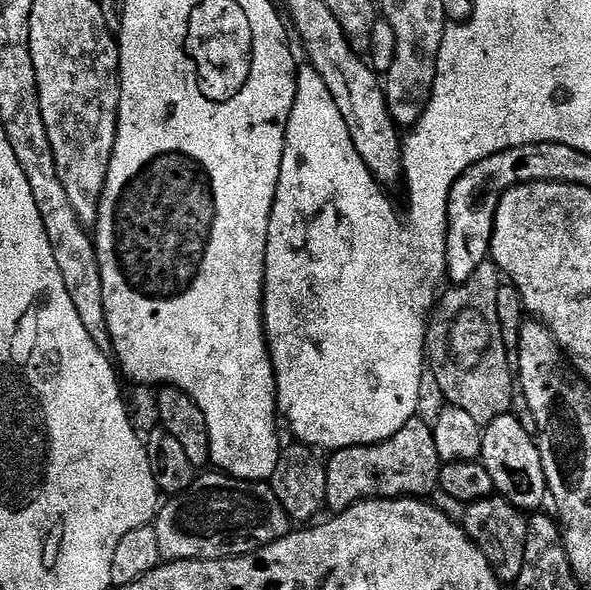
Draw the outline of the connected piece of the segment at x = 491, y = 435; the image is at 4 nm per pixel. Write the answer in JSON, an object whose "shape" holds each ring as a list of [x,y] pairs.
{"shape":[[[506,414],[484,425],[481,433],[481,454],[479,461],[490,474],[496,495],[502,496],[507,502],[511,502],[515,507],[520,508],[522,512],[526,514],[532,513],[534,510],[542,507],[540,504],[544,500],[546,503],[549,487],[545,481],[541,451],[537,449],[535,436],[528,433],[514,415]]]}

